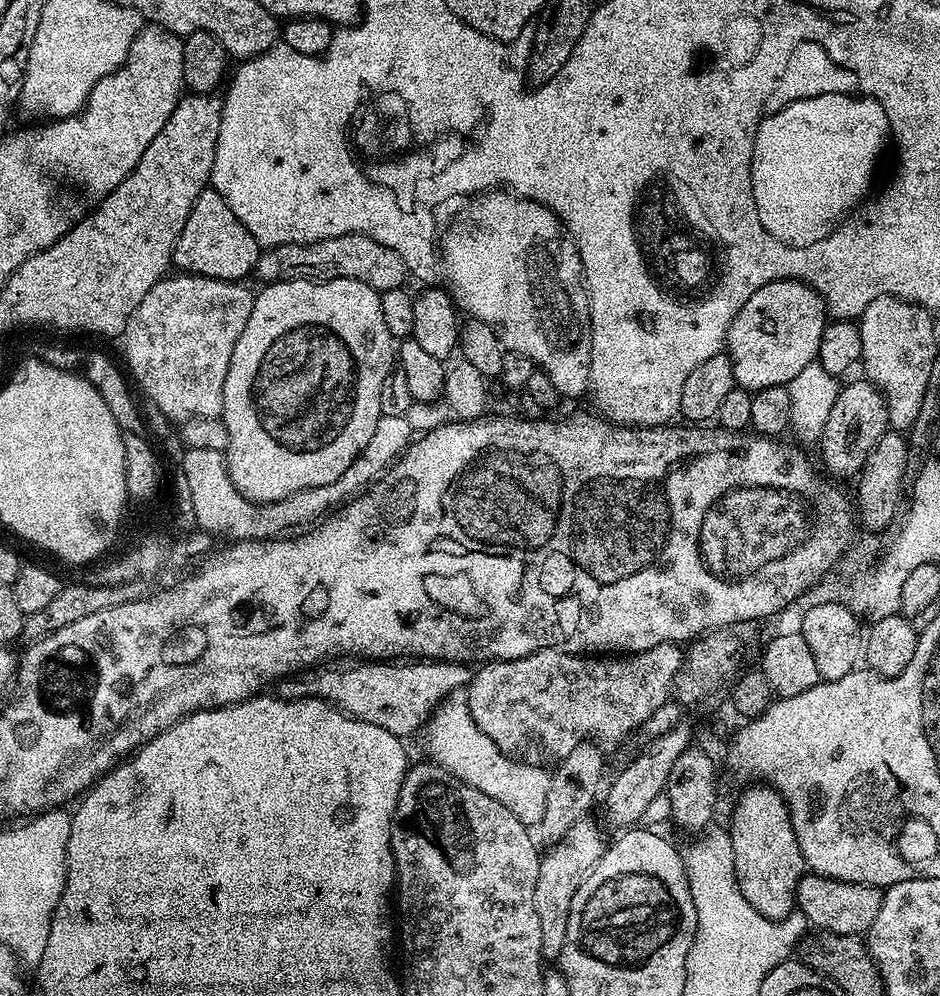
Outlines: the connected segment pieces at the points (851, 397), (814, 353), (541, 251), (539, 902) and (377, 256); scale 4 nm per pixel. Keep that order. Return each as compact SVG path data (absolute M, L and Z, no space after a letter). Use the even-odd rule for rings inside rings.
M859 379L853 384L845 383L841 387L838 398L830 409L830 418L826 418L826 426L818 441L820 460L825 468L823 471L832 478L859 477L866 458L870 458L870 450L878 446L878 438L882 438L882 434L890 428L884 395L877 390L871 380Z
M775 280L762 286L762 290L757 290L751 296L750 302L746 302L742 310L738 310L734 322L728 328L726 352L732 358L737 385L751 393L761 392L764 388L779 384L787 386L819 357L822 330L829 319L823 298L801 280Z
M489 190L475 198L469 199L468 204L452 221L448 224L448 229L443 229L442 235L438 240L438 268L442 273L443 283L446 285L446 291L452 297L452 303L465 317L481 320L498 334L500 345L505 350L526 354L526 358L532 360L533 365L539 371L545 372L554 382L554 386L560 392L561 397L580 396L589 391L588 379L590 378L590 354L592 353L592 327L590 326L590 310L588 309L588 291L584 289L582 283L582 273L580 270L580 256L574 250L568 252L564 249L562 241L556 237L556 228L558 232L558 221L556 213L551 208L542 206L536 200L525 200L517 198L507 190Z
M585 818L574 822L570 830L566 830L557 844L551 845L540 861L536 889L534 890L534 910L538 910L538 927L542 929L541 957L545 961L559 961L560 951L566 942L566 926L570 926L570 906L574 902L574 894L586 882L586 878L598 866L606 847L605 829Z
M346 234L338 238L326 238L313 244L283 244L277 248L265 248L256 260L254 276L260 282L278 280L315 280L323 282L334 278L350 278L358 282L366 282L376 292L394 290L405 283L406 269L402 258L390 250L390 246L382 246L382 242L374 242L374 238L362 234Z

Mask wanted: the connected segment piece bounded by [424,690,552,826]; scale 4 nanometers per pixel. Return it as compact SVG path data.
M455 691L450 693L444 700L441 700L432 715L427 719L424 740L428 743L428 752L431 763L440 764L450 774L454 774L462 782L474 786L474 790L482 790L482 794L490 794L494 802L502 802L510 814L518 817L526 826L539 825L542 818L542 810L546 810L546 794L550 794L550 782L552 781L549 769L535 768L532 764L519 764L516 758L509 753L503 752L497 744L492 742L478 728L471 713L468 712L467 691Z

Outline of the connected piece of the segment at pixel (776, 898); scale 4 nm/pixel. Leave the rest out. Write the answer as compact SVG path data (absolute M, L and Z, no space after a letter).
M748 786L736 800L730 833L737 884L746 901L766 919L778 921L797 909L796 891L806 865L786 802L771 786Z

